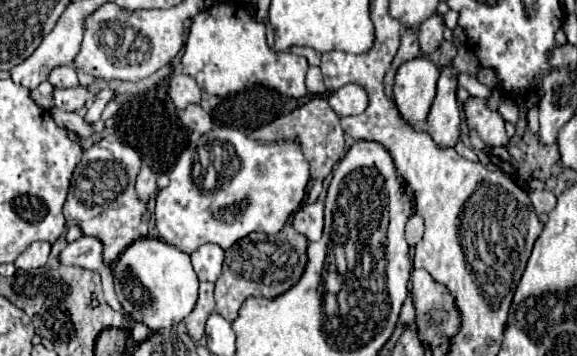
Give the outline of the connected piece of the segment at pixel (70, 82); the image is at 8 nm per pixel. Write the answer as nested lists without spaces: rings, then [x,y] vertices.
[[[58,66],[50,72],[50,84],[56,88],[76,88],[78,86],[78,76],[76,68],[72,66]]]

